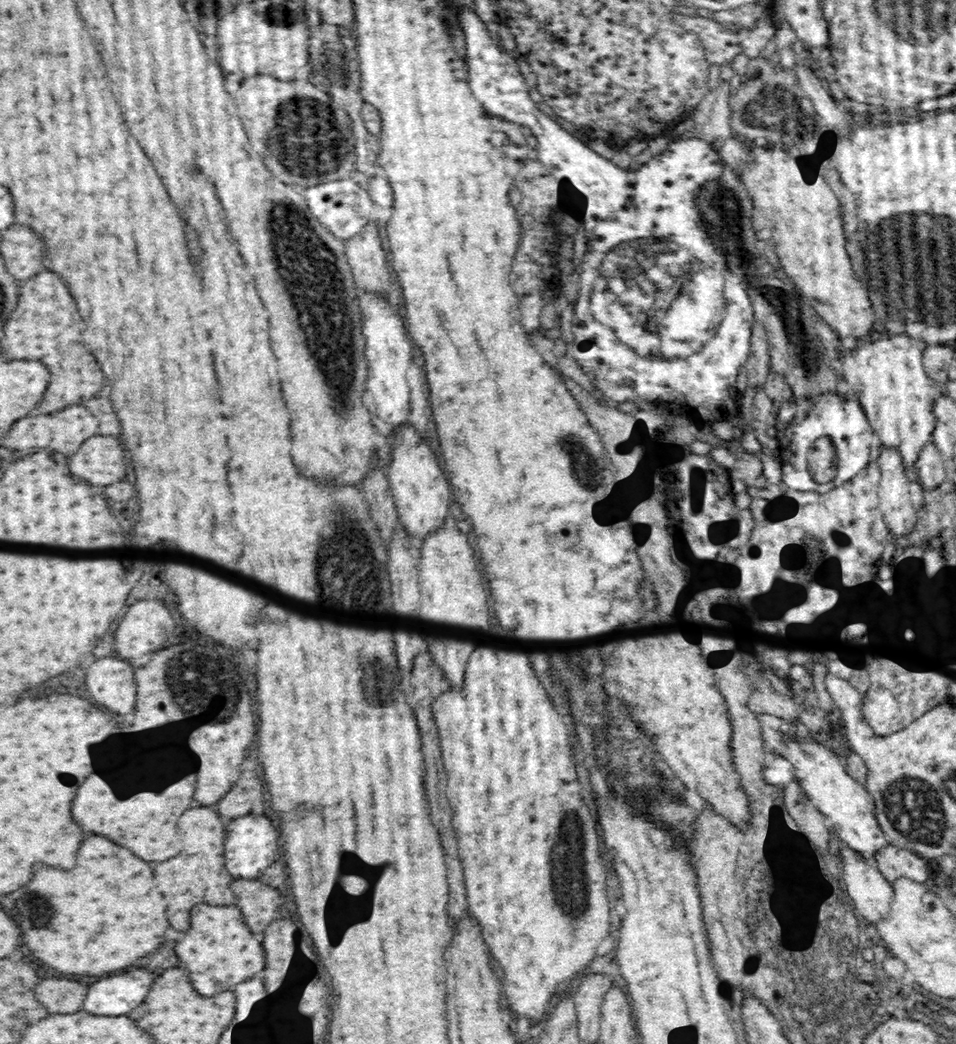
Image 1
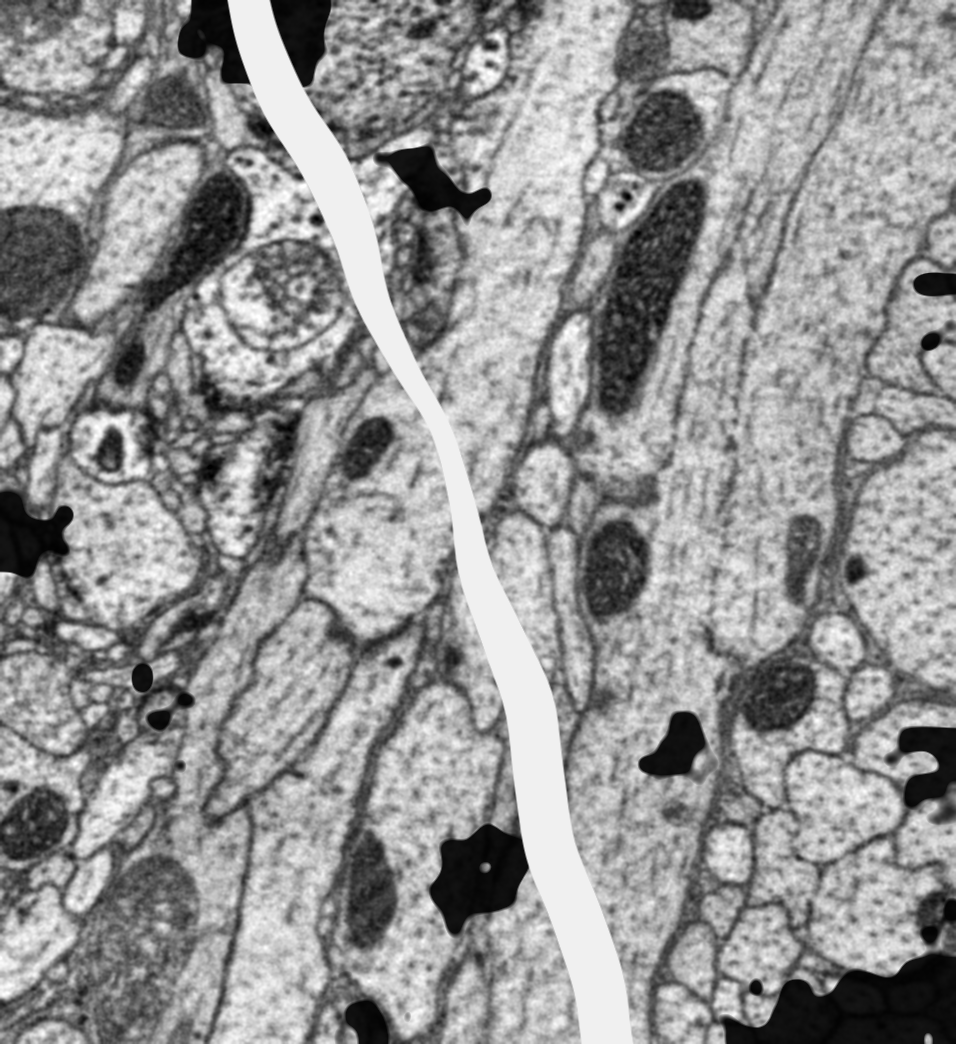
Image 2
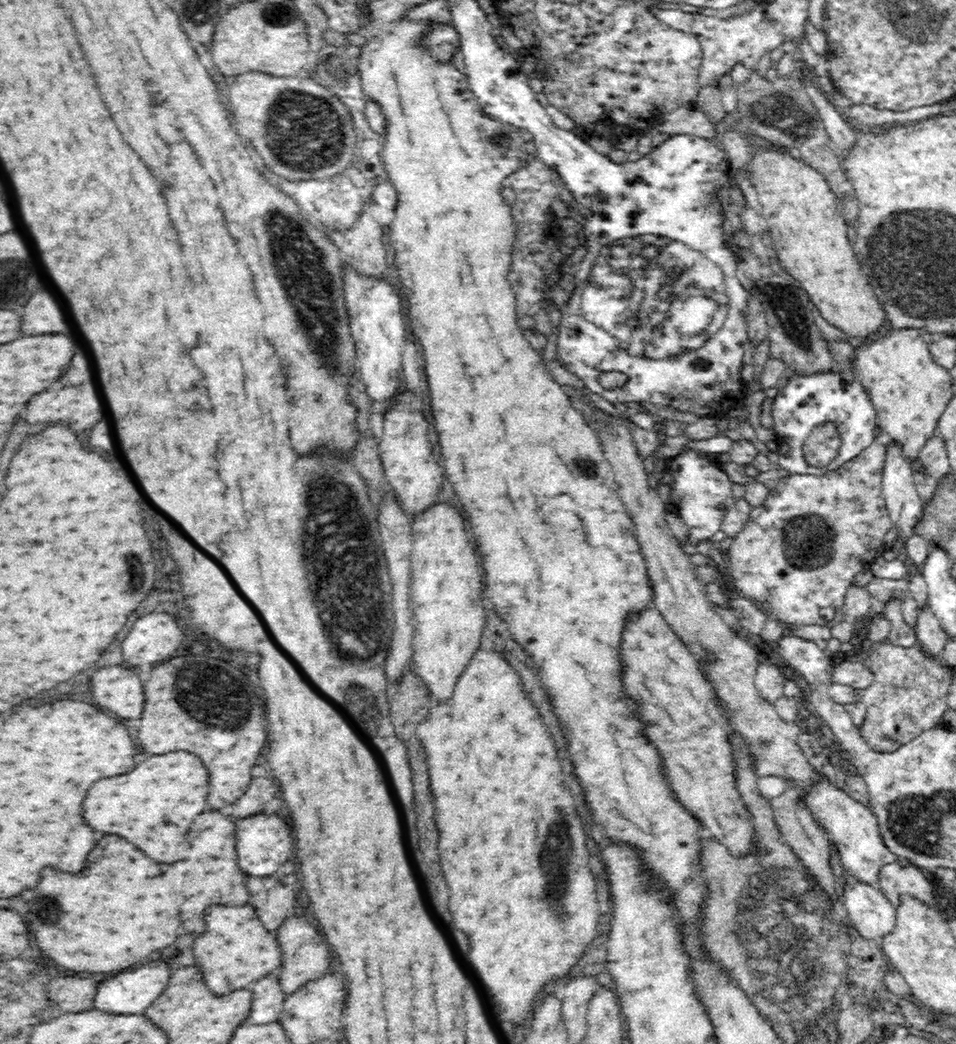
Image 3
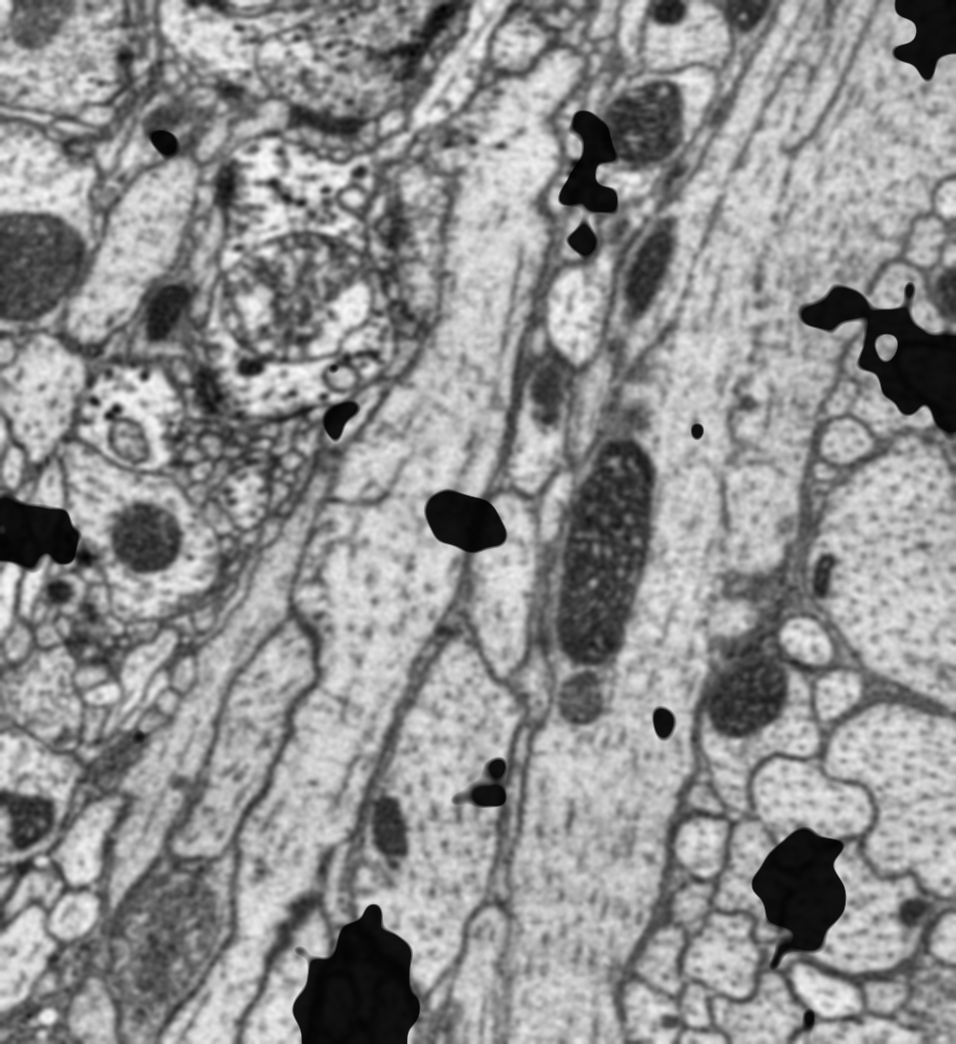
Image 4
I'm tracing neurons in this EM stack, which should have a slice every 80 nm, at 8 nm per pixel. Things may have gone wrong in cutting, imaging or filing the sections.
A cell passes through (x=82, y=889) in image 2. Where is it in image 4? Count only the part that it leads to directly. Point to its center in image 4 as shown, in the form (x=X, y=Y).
(x=76, y=914)

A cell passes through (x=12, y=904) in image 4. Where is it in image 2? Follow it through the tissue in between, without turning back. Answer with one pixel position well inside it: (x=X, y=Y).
(x=56, y=871)

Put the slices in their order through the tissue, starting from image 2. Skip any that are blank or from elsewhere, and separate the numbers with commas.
2, 1, 3, 4

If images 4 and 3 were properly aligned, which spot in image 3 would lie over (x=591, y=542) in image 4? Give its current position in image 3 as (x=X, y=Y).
(x=354, y=548)

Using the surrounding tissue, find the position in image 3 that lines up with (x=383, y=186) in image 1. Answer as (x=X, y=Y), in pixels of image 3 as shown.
(x=380, y=184)

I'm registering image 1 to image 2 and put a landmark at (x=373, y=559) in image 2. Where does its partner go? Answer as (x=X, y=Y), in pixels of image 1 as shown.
(x=565, y=572)

